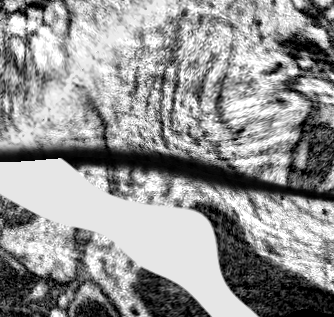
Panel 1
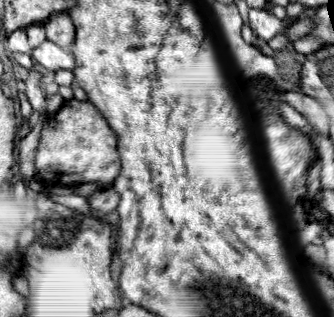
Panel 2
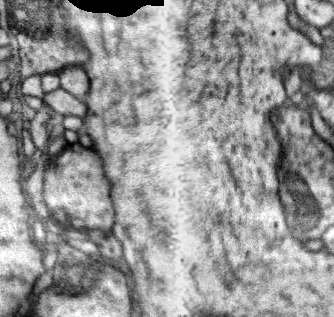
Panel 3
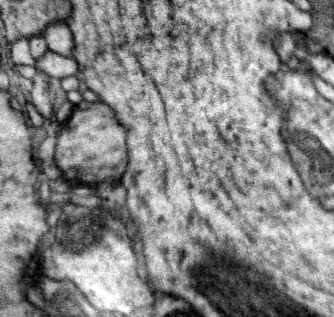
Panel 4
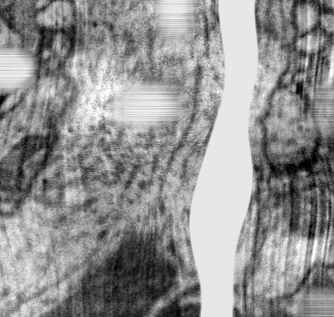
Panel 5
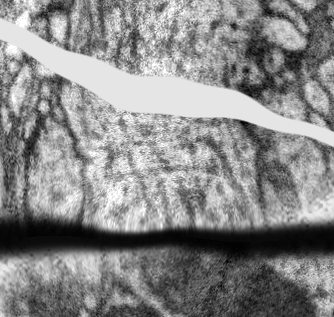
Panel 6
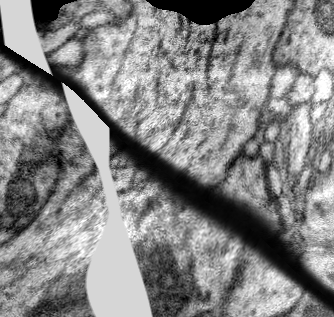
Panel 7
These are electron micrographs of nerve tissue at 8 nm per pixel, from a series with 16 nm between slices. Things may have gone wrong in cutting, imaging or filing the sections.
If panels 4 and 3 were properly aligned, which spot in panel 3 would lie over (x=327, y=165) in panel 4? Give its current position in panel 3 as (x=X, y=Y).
(x=311, y=211)

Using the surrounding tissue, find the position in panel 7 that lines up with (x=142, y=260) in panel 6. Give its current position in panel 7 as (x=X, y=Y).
(x=188, y=294)

